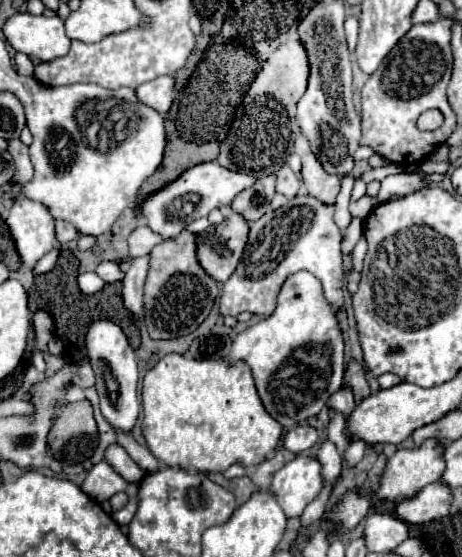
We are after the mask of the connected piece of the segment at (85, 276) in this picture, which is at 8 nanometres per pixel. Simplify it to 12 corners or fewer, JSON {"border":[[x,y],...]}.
{"border":[[87,271],[77,275],[83,293],[101,291],[105,283],[99,275]]}

